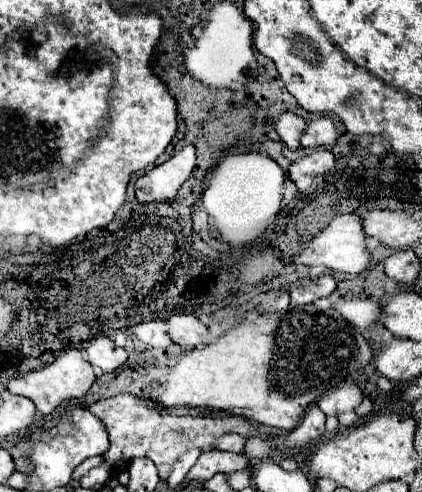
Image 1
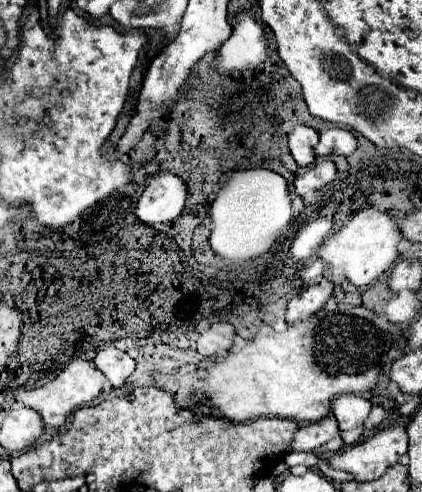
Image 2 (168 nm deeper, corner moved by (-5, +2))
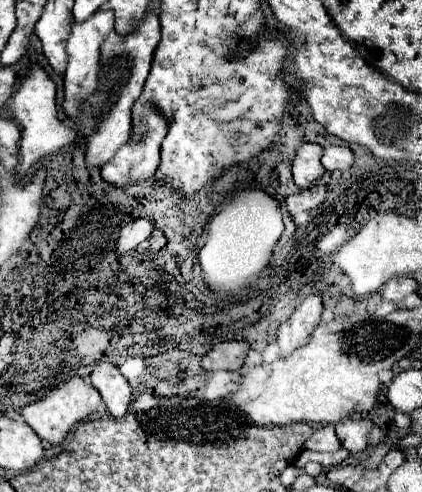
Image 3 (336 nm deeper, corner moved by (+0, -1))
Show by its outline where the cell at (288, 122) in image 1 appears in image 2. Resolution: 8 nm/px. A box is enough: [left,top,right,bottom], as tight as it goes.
[288,126,318,168]

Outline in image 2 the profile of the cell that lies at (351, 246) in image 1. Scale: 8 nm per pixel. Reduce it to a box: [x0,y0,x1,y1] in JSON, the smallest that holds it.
[318,208,402,288]

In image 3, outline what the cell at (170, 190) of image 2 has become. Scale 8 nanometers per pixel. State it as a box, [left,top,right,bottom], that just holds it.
[117,217,155,255]

